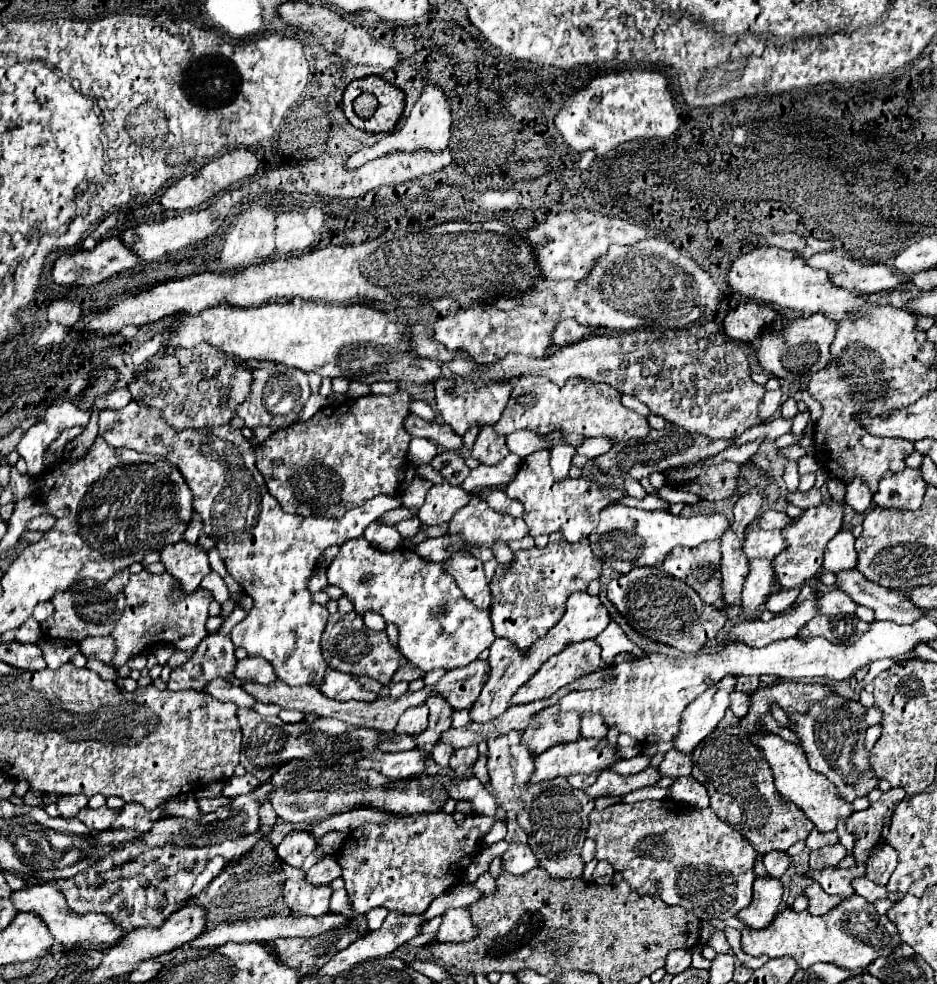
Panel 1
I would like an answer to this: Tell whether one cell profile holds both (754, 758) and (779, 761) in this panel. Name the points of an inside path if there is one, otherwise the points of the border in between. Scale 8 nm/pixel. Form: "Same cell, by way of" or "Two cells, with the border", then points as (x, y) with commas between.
Two cells, with the border (769, 733), (766, 735), (756, 734), (753, 737), (753, 741), (754, 744), (757, 744), (764, 751), (764, 756), (773, 770), (773, 781), (776, 789)

